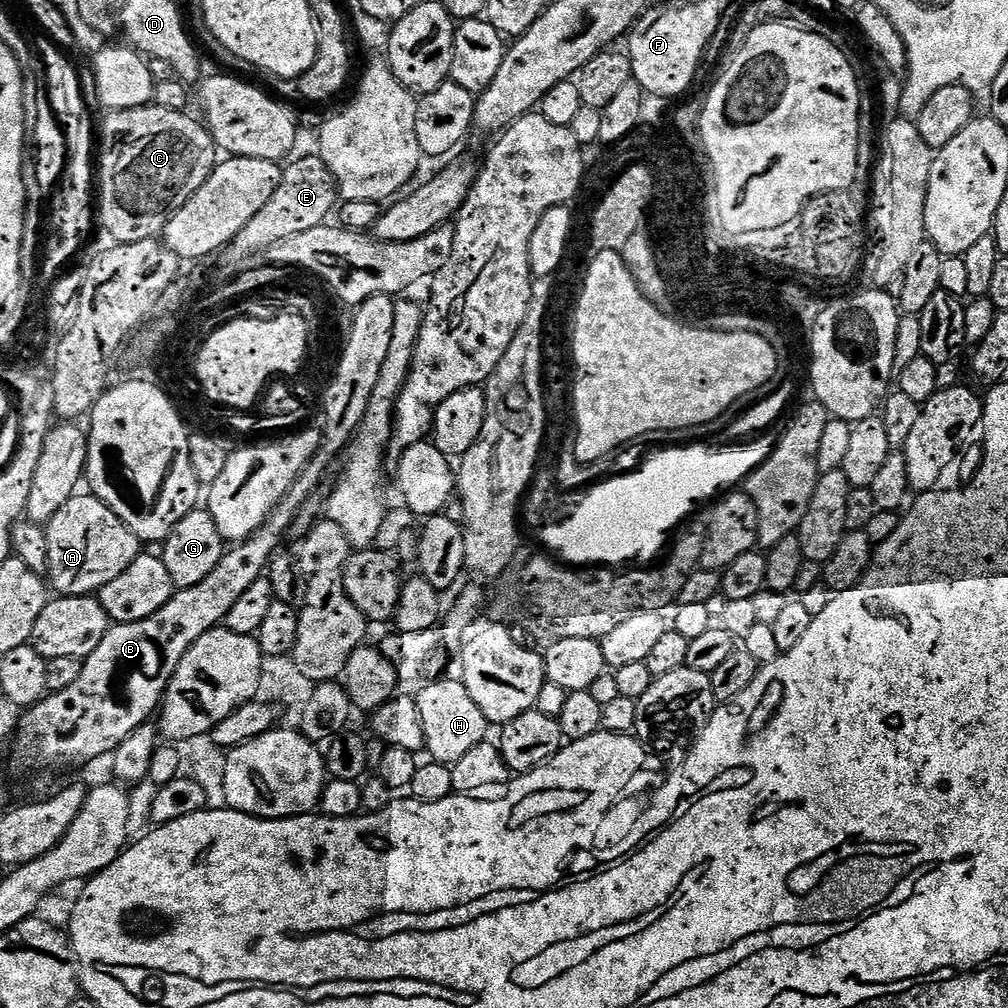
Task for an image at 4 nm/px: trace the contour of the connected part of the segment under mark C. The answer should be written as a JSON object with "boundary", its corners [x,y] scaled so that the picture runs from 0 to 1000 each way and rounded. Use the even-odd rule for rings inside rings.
{"boundary":[[[156,105],[108,110],[103,119],[103,152],[97,155],[97,218],[112,234],[116,243],[136,242],[158,235],[167,222],[168,213],[175,210],[208,177],[216,162],[216,148],[205,126],[186,110],[174,111]]]}

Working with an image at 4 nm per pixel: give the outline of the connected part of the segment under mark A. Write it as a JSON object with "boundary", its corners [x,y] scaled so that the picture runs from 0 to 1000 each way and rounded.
{"boundary":[[[76,490],[58,506],[46,521],[49,560],[47,574],[60,591],[90,591],[105,577],[113,577],[129,558],[141,550],[141,538],[125,523],[121,514],[96,492]]]}

